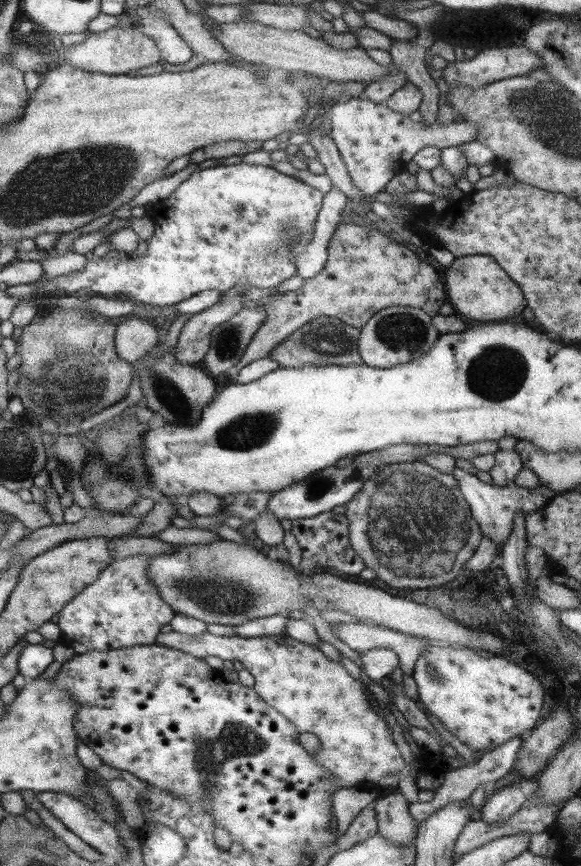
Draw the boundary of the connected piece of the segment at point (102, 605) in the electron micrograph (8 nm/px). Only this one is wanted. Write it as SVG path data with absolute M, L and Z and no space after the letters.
M142 553L113 560L96 582L64 605L59 612L58 626L62 636L72 641L70 647L75 654L157 643L160 628L169 623L176 612L164 602L158 587L148 577L148 560L150 557Z

